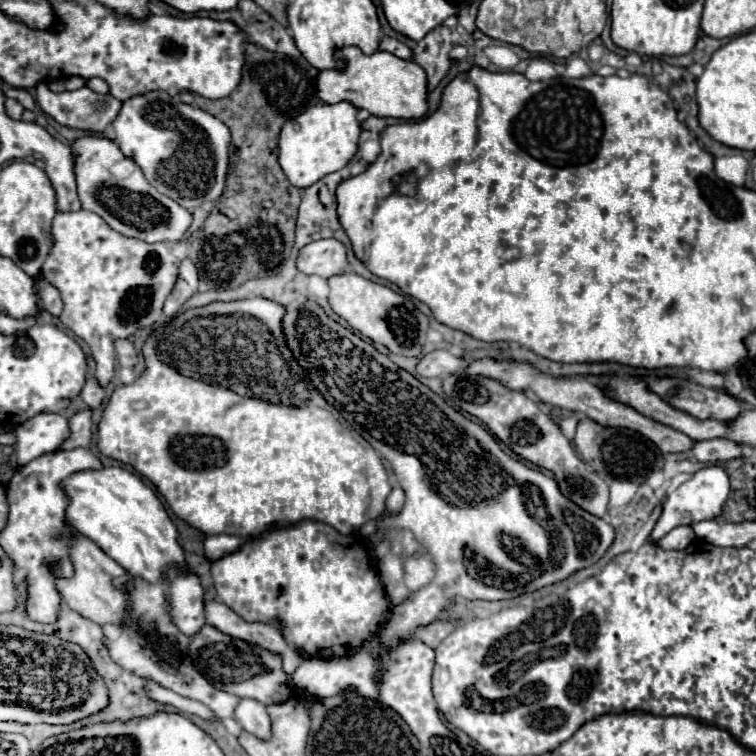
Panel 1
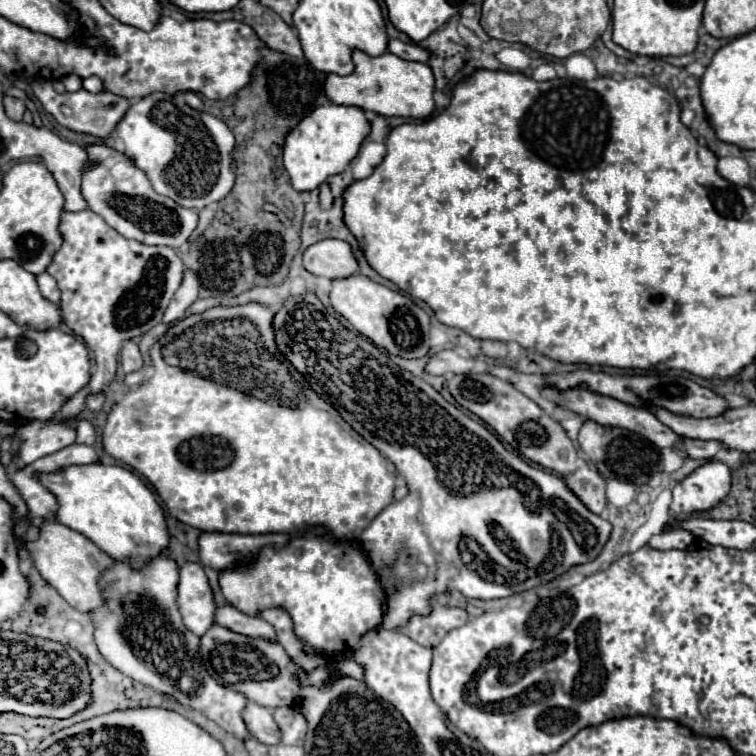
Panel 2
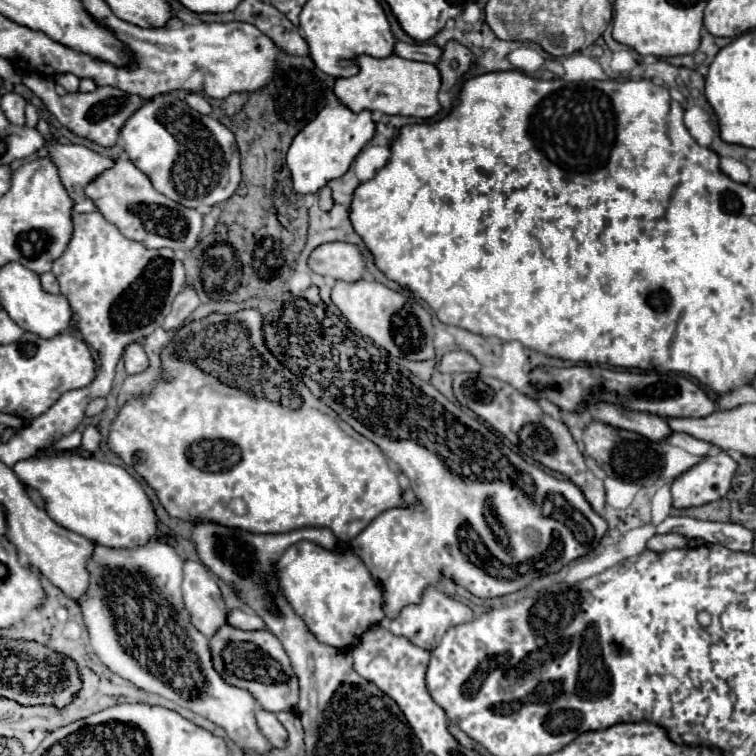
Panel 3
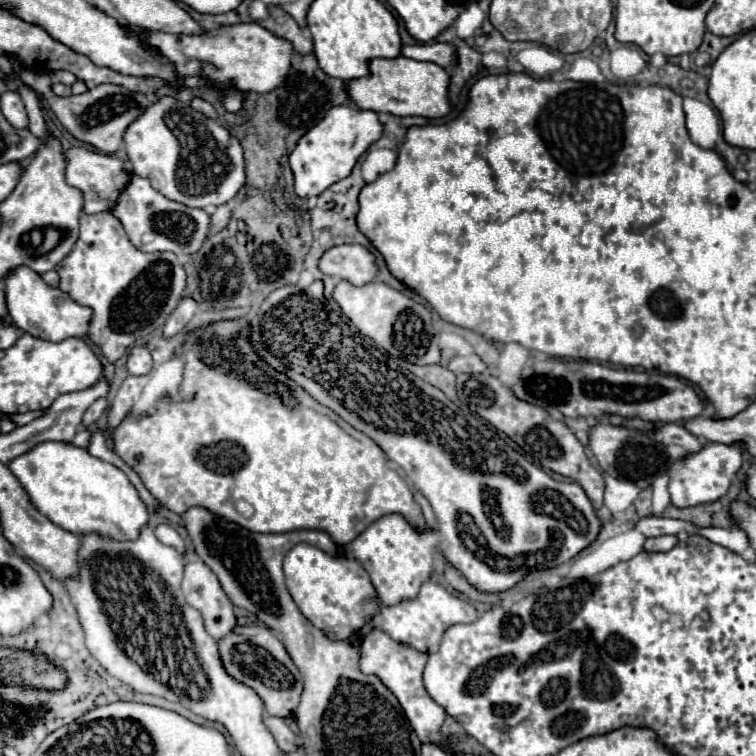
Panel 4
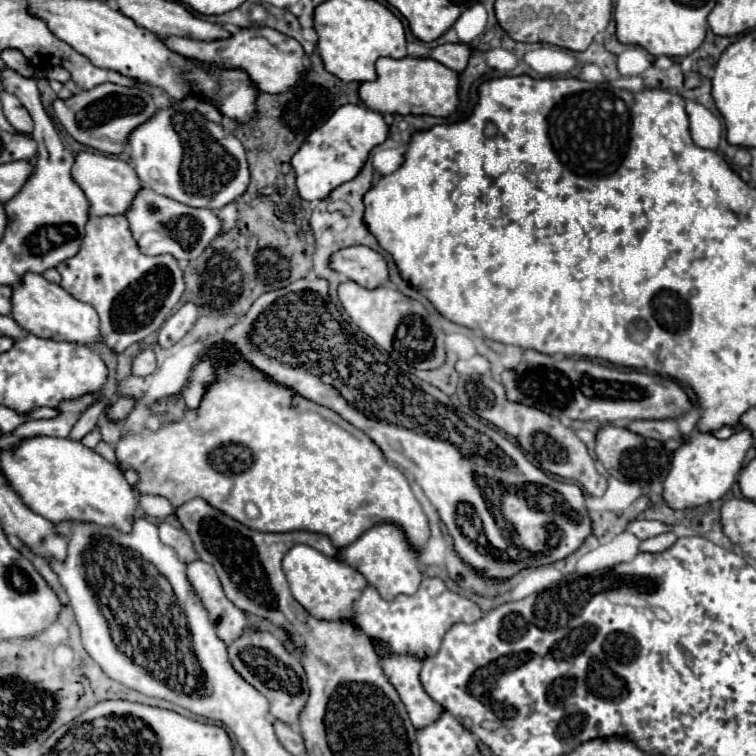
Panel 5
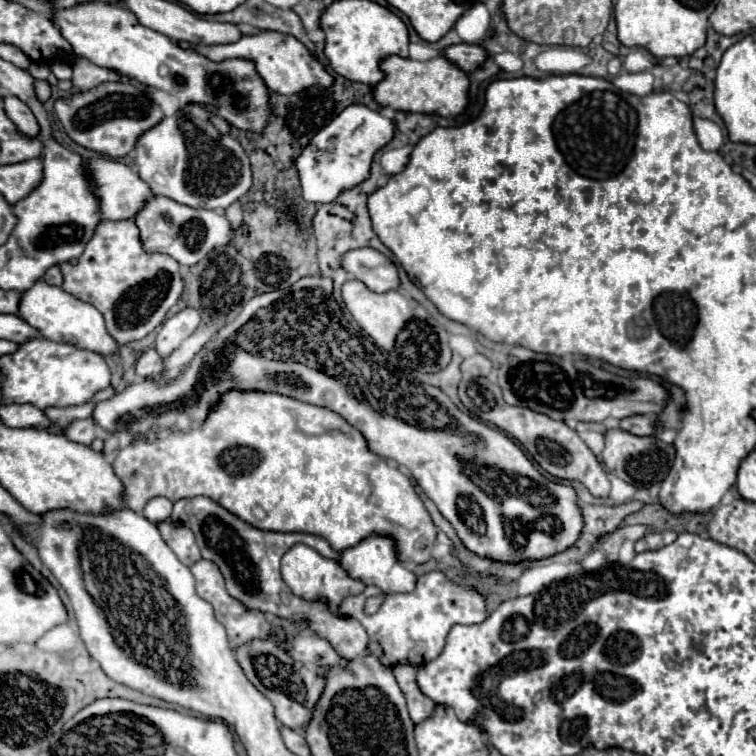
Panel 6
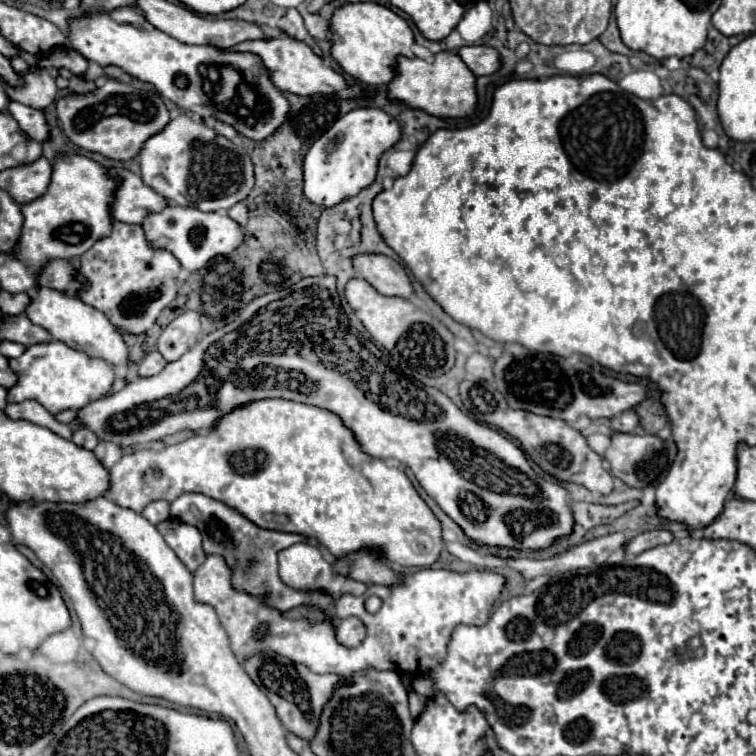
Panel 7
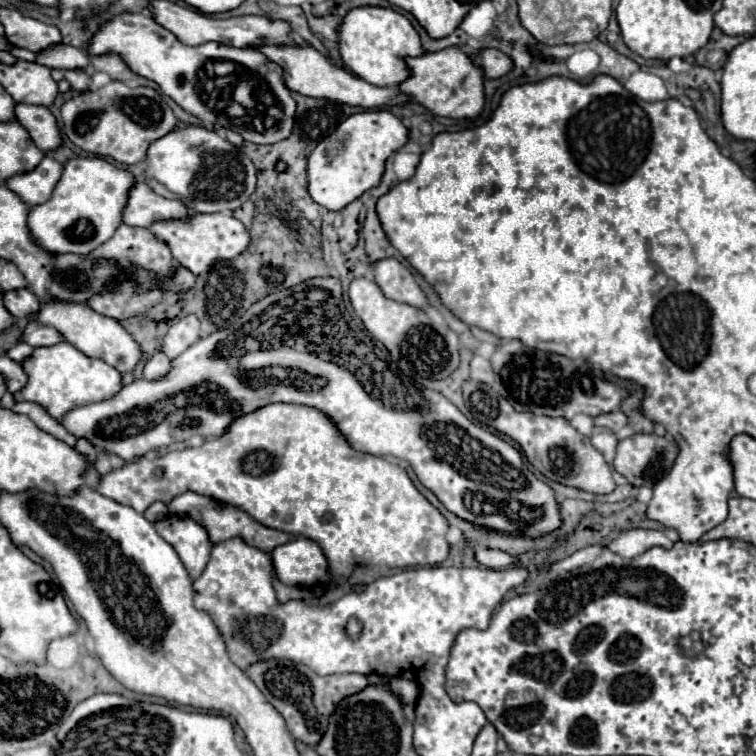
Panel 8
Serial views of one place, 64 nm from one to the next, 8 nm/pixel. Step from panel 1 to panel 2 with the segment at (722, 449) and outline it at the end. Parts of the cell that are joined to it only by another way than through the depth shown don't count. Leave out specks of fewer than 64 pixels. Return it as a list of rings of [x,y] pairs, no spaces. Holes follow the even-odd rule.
[[[684,438],[684,450],[694,460],[712,460],[720,450],[728,450],[726,446],[718,446],[718,442],[704,442],[704,440],[692,440]]]

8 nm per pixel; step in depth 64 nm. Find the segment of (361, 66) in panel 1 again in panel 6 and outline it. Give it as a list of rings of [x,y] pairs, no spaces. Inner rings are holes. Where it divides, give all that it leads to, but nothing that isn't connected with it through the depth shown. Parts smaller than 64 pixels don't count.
[[[388,56],[380,62],[380,70],[384,72],[384,78],[376,86],[372,86],[372,92],[374,100],[382,108],[388,106],[400,112],[422,112],[448,118],[448,116],[458,116],[468,104],[468,76],[466,72],[450,64],[444,56],[426,62]]]

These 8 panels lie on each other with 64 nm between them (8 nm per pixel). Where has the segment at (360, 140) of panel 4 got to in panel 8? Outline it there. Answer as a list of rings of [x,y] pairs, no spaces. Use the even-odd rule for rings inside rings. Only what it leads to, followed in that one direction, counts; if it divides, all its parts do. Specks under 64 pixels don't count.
[[[362,110],[346,118],[334,134],[326,136],[308,158],[308,194],[328,210],[340,210],[362,192],[380,184],[386,158],[404,146],[408,130],[390,110]]]

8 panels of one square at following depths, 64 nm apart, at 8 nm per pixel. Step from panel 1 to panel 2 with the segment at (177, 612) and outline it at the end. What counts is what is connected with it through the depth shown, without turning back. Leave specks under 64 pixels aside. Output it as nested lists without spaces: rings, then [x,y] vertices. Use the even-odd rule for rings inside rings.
[[[186,562],[178,582],[178,610],[186,628],[202,636],[214,624],[214,598],[208,578],[200,564]]]

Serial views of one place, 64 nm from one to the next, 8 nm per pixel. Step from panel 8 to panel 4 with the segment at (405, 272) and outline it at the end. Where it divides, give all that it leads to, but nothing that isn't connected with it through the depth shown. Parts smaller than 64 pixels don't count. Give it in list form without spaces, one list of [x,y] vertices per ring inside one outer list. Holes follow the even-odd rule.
[[[360,244],[332,246],[318,260],[318,268],[322,274],[338,276],[354,286],[372,282],[376,280],[378,274],[378,268],[374,264],[374,254]]]

